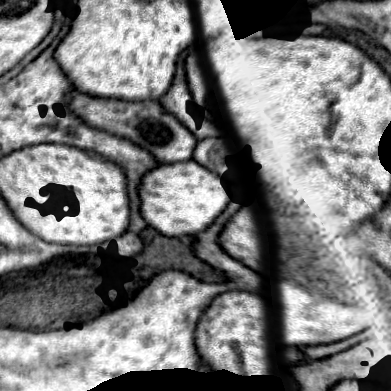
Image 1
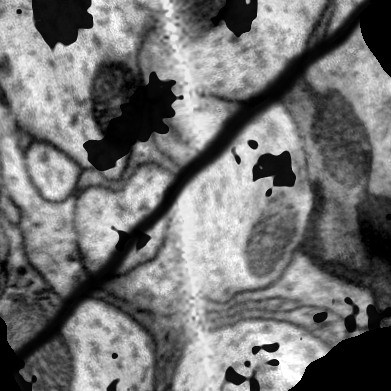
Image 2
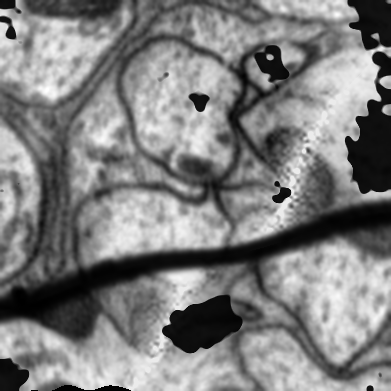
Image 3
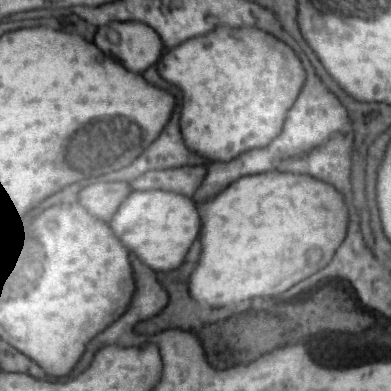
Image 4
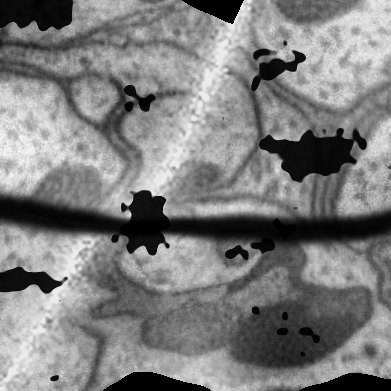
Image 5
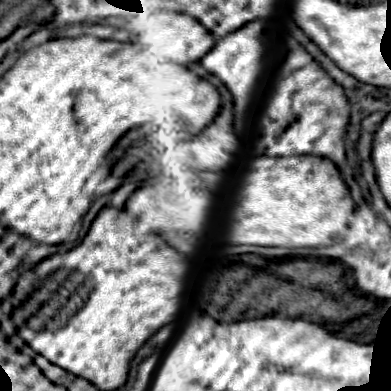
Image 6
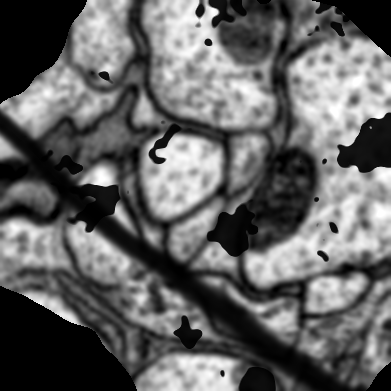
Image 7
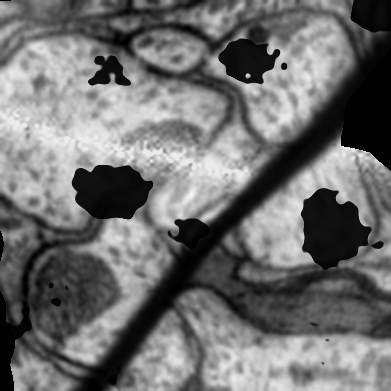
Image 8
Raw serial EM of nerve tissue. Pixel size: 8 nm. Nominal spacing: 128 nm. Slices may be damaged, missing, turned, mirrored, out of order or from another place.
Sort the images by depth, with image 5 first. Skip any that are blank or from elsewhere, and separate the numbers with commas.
5, 2, 3, 4, 7, 6, 8, 1

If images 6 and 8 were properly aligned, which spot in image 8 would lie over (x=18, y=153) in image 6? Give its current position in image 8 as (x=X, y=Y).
(x=14, y=145)

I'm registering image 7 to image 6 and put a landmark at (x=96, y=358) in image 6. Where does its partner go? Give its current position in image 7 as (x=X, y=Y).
(x=168, y=24)

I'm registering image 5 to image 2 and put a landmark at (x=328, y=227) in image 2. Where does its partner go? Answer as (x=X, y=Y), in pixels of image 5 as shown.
(x=283, y=269)

